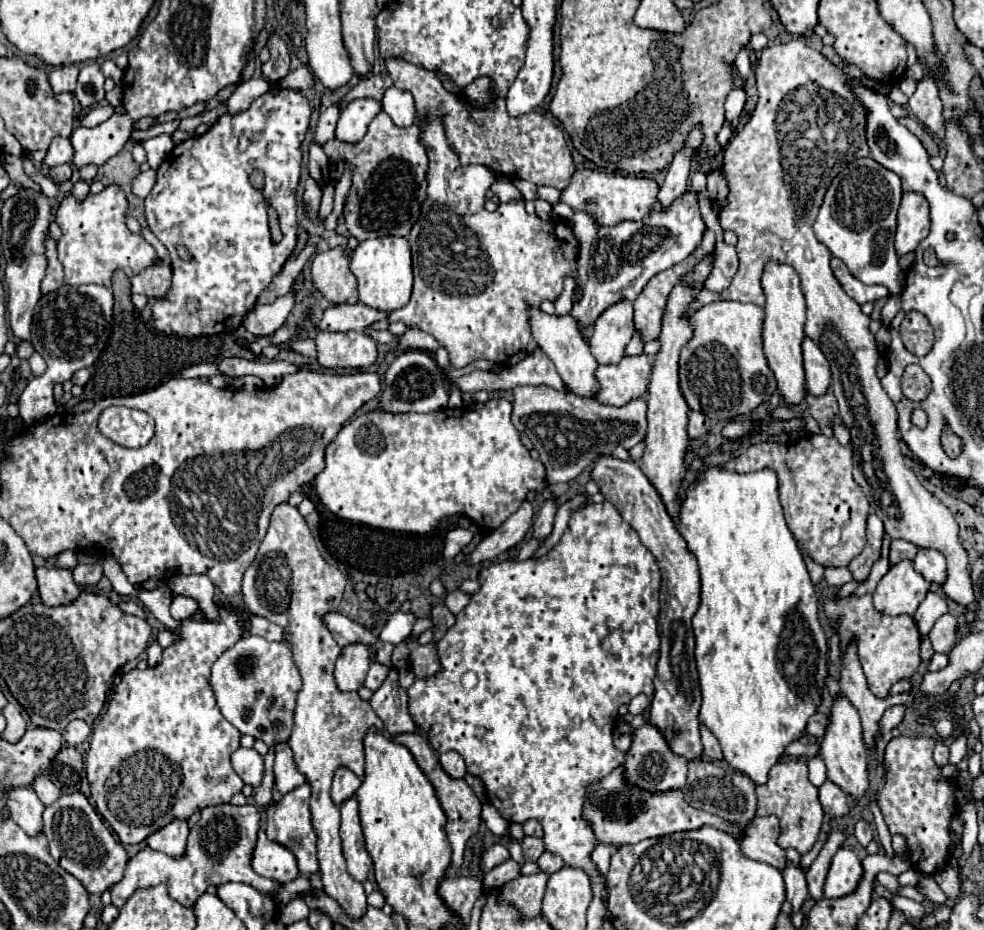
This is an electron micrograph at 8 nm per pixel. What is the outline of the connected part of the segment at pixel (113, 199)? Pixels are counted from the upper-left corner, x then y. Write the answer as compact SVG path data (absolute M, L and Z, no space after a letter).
M108 185L98 195L88 195L84 201L76 201L74 195L68 195L58 211L56 223L62 229L62 237L58 239L58 259L64 265L64 283L66 285L84 285L96 283L110 287L110 277L114 269L124 269L128 277L144 271L154 265L157 254L154 248L132 233L124 225L126 213L126 197L118 185Z

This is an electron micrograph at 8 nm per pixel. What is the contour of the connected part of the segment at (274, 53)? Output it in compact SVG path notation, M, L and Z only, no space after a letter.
M272 35L268 39L268 49L270 49L270 59L262 65L262 73L268 81L278 83L290 73L290 69L288 69L290 67L288 49L286 49L286 43L278 35Z

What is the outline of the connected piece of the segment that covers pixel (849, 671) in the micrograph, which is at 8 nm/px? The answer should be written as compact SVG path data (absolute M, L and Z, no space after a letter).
M850 645L848 651L842 655L842 675L840 675L840 689L848 697L848 701L858 709L864 729L864 743L868 751L876 751L876 737L880 733L880 719L888 707L894 705L911 706L915 702L911 693L902 692L896 697L878 699L866 687L866 677L860 669L856 647Z

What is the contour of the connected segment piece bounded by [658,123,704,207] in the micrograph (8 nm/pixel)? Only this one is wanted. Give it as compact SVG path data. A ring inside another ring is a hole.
M698 123L686 135L684 145L676 151L674 161L668 167L666 181L664 181L664 185L658 191L658 207L668 207L678 195L686 193L688 177L690 177L690 169L692 169L692 161L694 161L694 155L698 151L698 147L702 145L702 141L704 141L704 129Z

